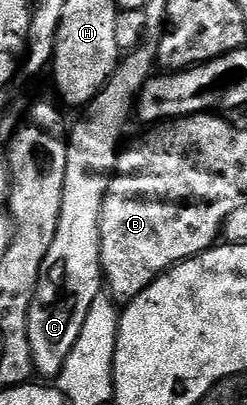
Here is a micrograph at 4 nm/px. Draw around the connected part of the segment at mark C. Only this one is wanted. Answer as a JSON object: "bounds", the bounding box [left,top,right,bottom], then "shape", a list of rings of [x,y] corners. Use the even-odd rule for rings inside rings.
{"bounds":[27,45,157,379],"shape":[[[154,45],[139,46],[128,56],[128,58],[126,55],[116,68],[115,75],[103,85],[103,91],[89,104],[89,109],[86,111],[88,114],[85,115],[72,130],[70,127],[69,133],[66,135],[67,159],[65,160],[65,188],[63,189],[63,195],[61,196],[61,216],[57,220],[57,236],[53,236],[53,244],[49,244],[49,252],[45,252],[45,260],[41,260],[41,276],[37,280],[37,288],[31,297],[29,316],[27,317],[27,336],[29,338],[29,348],[31,349],[31,365],[34,373],[38,375],[38,377],[39,374],[43,377],[40,379],[58,379],[59,373],[65,368],[65,360],[69,356],[69,352],[73,352],[73,344],[77,344],[77,336],[81,336],[81,324],[85,324],[85,316],[89,314],[89,308],[93,304],[93,300],[100,297],[101,291],[104,289],[103,266],[99,262],[99,257],[101,256],[101,248],[99,247],[99,213],[101,212],[101,204],[105,198],[107,183],[110,182],[113,177],[113,171],[116,169],[117,161],[121,153],[119,141],[123,138],[123,129],[127,126],[127,117],[132,117],[135,99],[139,97],[139,90],[147,83],[147,79],[152,77],[153,69],[151,70],[151,65],[154,67],[156,62],[157,50]]]}

